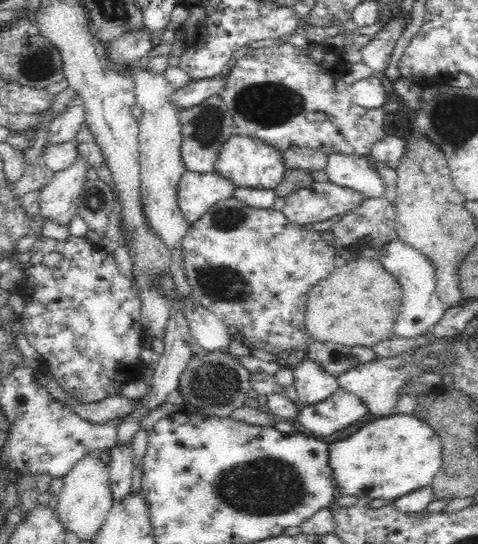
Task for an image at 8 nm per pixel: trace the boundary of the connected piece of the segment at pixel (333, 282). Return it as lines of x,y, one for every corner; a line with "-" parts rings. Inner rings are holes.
358,258
338,264
326,279
312,287
307,300
305,327
312,341
347,347
370,347
393,338
403,290
376,259

